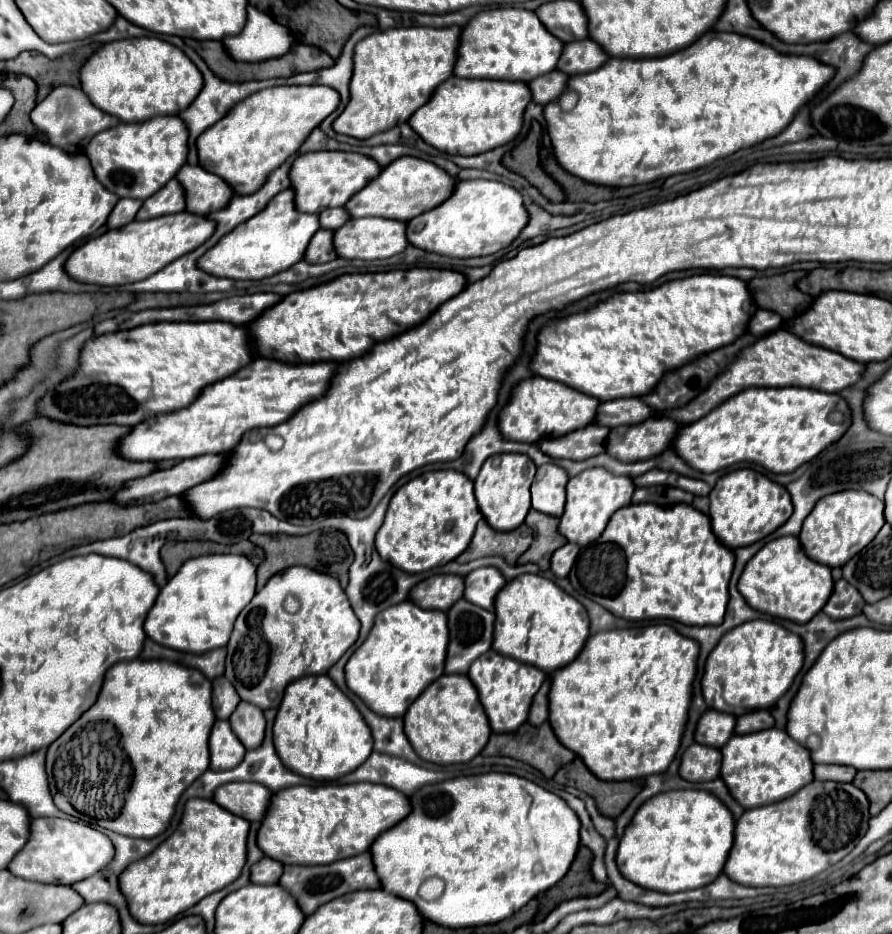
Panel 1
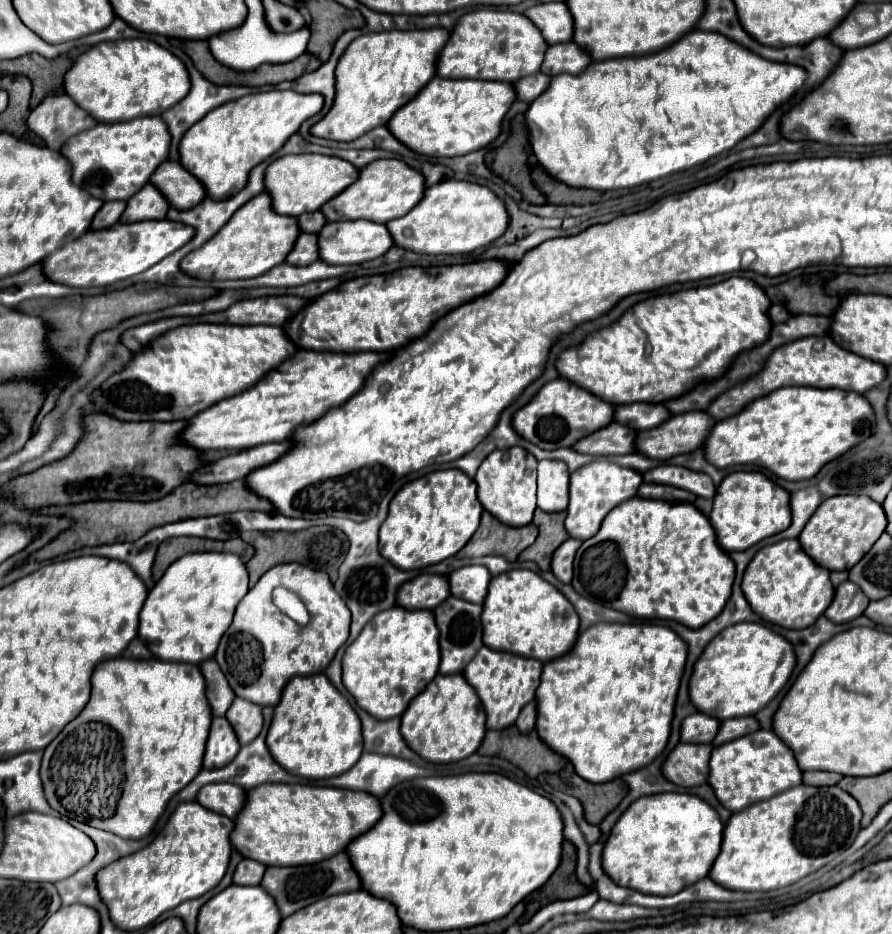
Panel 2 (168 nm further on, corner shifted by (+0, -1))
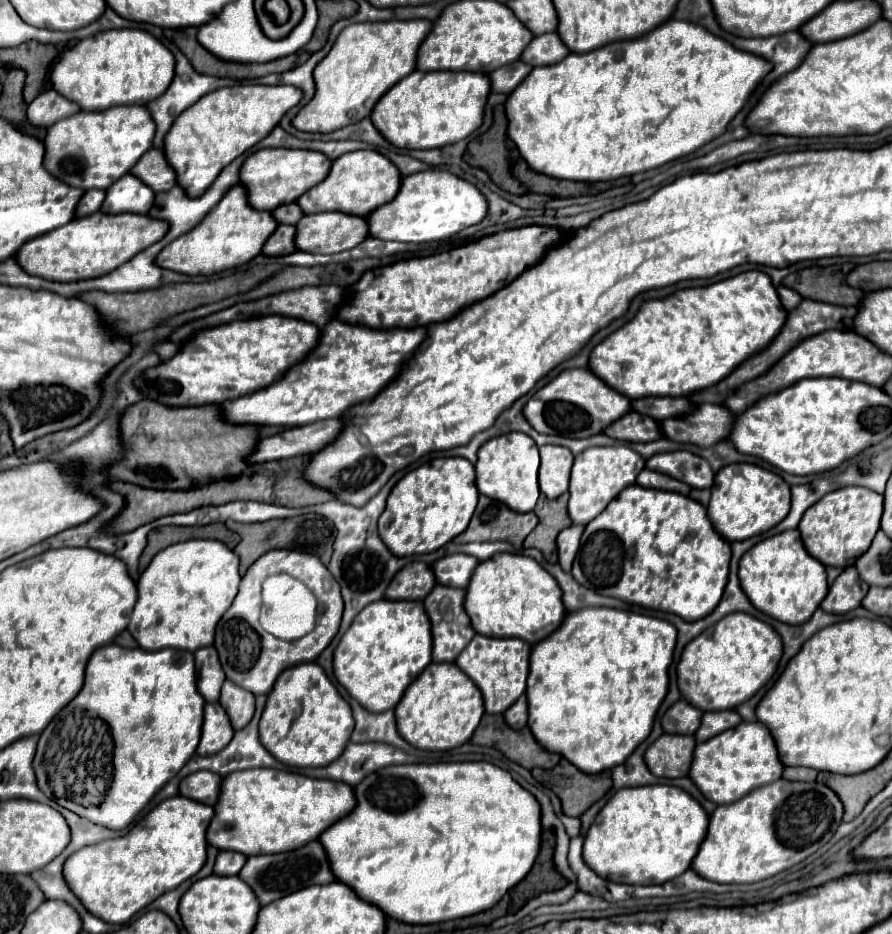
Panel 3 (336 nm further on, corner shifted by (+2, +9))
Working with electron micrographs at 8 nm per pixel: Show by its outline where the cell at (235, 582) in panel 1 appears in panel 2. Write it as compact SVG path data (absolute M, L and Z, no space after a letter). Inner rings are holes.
M195 552L181 556L175 560L161 580L153 586L149 592L145 606L141 610L139 618L139 632L137 638L151 650L151 654L159 660L169 660L169 662L189 662L189 664L201 664L207 658L213 658L217 644L225 630L229 628L235 606L239 600L247 594L247 570L245 564L237 554L227 554L227 552Z

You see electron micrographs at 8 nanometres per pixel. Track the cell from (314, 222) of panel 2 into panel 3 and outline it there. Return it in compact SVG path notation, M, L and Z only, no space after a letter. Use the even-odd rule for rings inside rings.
M293 202L293 204L287 204L287 206L275 208L273 216L277 216L279 224L297 224L299 218L303 216L303 210L297 206L297 202Z

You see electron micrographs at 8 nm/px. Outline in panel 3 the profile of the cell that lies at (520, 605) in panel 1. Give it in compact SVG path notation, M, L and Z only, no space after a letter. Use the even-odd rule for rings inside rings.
M497 554L477 566L465 598L465 610L477 634L493 638L521 638L537 644L553 634L563 622L567 610L563 592L555 578L533 558L521 554Z

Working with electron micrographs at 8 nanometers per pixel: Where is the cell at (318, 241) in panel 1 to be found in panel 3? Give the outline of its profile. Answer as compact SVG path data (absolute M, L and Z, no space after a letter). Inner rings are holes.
M281 224L277 232L269 238L269 244L265 244L263 254L265 256L285 256L295 252L295 226L285 226Z

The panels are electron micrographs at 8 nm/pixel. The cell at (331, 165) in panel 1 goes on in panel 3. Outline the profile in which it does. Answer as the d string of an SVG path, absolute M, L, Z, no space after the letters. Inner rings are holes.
M263 148L251 154L241 168L241 182L249 188L249 202L261 210L275 210L281 204L299 200L305 192L325 180L331 170L331 160L323 152L315 150L291 150L291 148Z

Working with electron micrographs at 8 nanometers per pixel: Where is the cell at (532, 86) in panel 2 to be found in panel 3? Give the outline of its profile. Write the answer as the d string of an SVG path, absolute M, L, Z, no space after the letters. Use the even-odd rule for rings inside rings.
M513 62L505 68L499 68L497 72L491 72L489 78L493 80L493 92L505 92L511 94L531 72L531 66L525 62Z

